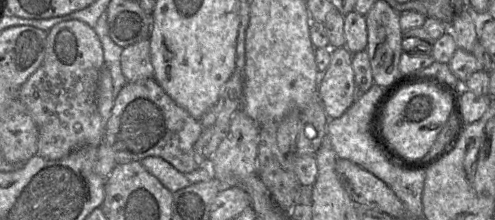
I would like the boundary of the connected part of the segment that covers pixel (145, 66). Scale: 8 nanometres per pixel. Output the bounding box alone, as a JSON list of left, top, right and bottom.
[121,38,153,82]

